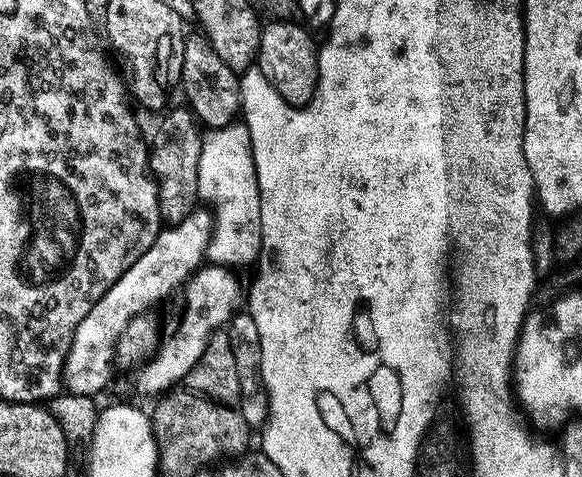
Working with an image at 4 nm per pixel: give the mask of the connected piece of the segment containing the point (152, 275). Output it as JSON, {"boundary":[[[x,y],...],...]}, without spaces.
{"boundary":[[[198,207],[183,221],[167,224],[158,230],[156,239],[106,294],[95,303],[92,311],[84,317],[74,334],[72,347],[66,356],[64,385],[76,395],[94,397],[110,381],[116,370],[116,350],[122,334],[138,317],[149,314],[153,305],[158,305],[174,288],[181,286],[206,261],[206,248],[214,234],[214,215],[209,208]]]}

